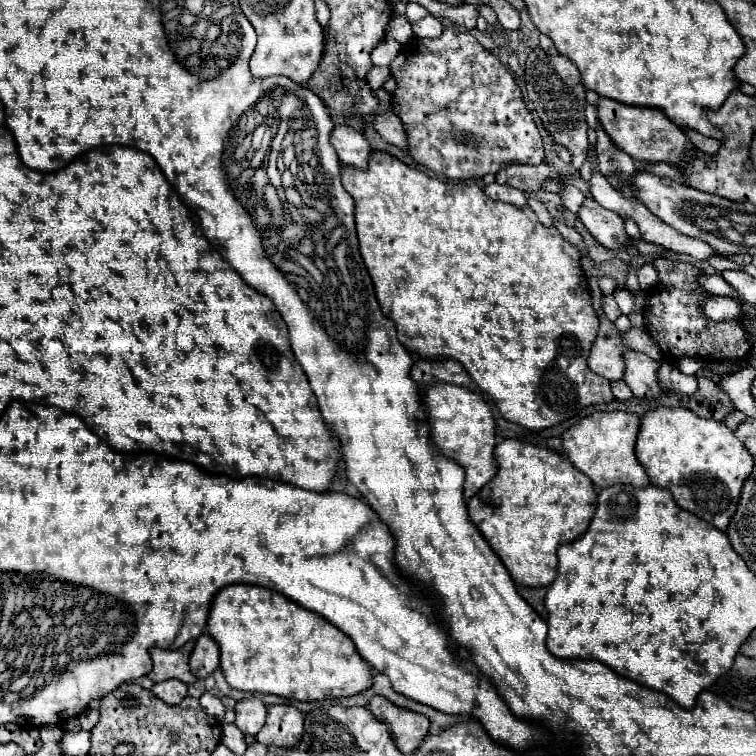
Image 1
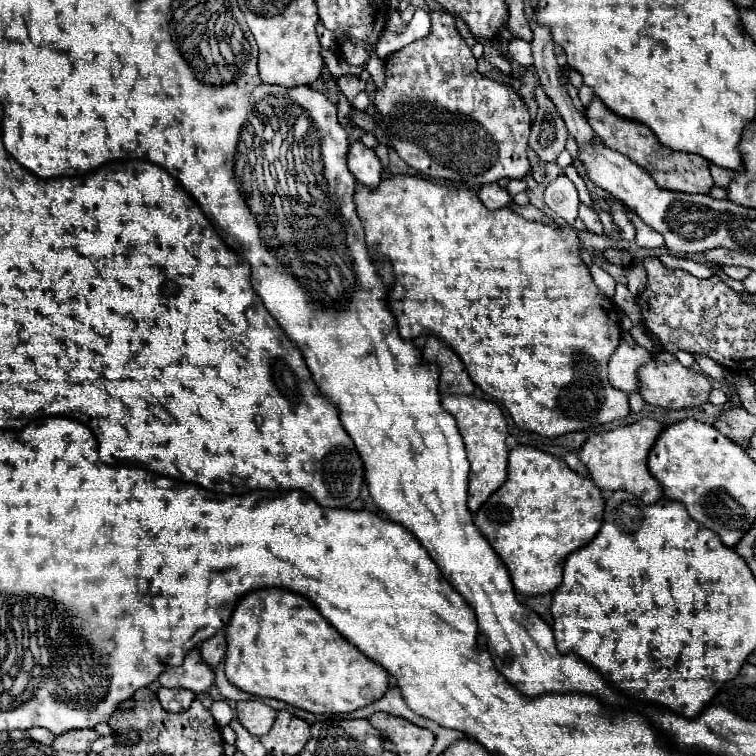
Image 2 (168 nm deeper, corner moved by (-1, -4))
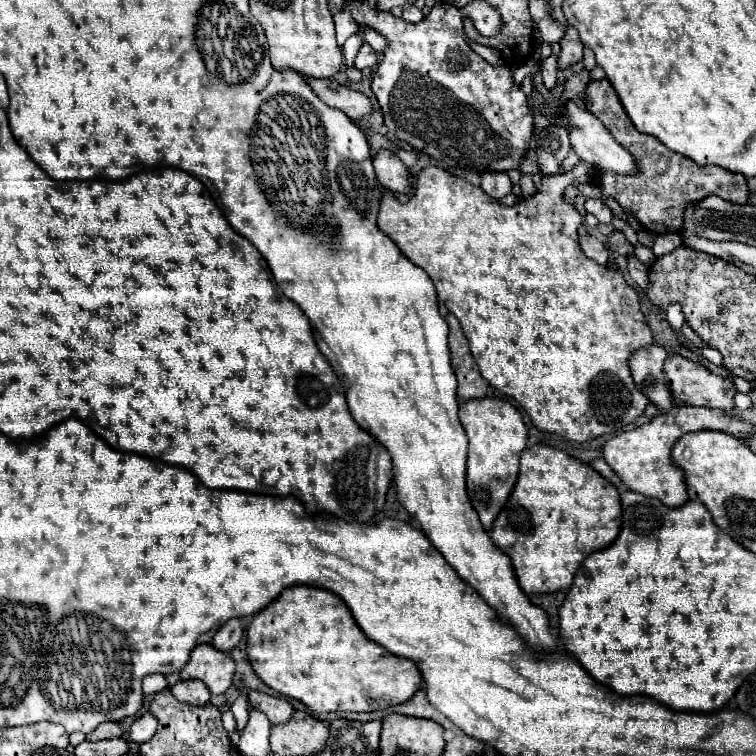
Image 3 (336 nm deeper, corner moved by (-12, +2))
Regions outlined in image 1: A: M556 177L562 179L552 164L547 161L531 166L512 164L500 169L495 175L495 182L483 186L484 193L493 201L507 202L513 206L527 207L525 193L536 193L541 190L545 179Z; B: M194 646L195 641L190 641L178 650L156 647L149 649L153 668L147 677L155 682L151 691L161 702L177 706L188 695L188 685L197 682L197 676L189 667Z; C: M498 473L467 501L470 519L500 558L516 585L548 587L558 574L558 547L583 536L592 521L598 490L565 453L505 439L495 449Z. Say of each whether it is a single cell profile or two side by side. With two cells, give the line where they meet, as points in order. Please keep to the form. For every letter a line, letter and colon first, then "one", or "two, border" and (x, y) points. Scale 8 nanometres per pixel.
A: two, border (495, 182), (511, 185), (525, 192)
B: two, border (155, 683), (164, 679), (175, 678), (187, 685)
C: one

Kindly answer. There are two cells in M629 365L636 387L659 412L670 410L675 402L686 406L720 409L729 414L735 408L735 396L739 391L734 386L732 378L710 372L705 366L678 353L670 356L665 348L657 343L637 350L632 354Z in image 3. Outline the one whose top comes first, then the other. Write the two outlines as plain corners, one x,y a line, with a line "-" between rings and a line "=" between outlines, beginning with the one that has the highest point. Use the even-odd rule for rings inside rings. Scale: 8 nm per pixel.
655,343
651,347
637,350
629,360
634,383
646,395
649,404
654,404
659,412
670,410
675,404
664,373
668,352
=
678,353
668,355
664,364
664,373
672,397
677,403
686,406
720,409
727,411
729,414
735,408
735,396
739,391
734,386
732,378
728,378
728,376
719,376
714,372
710,372
705,366
693,360
688,360
688,358
684,358

